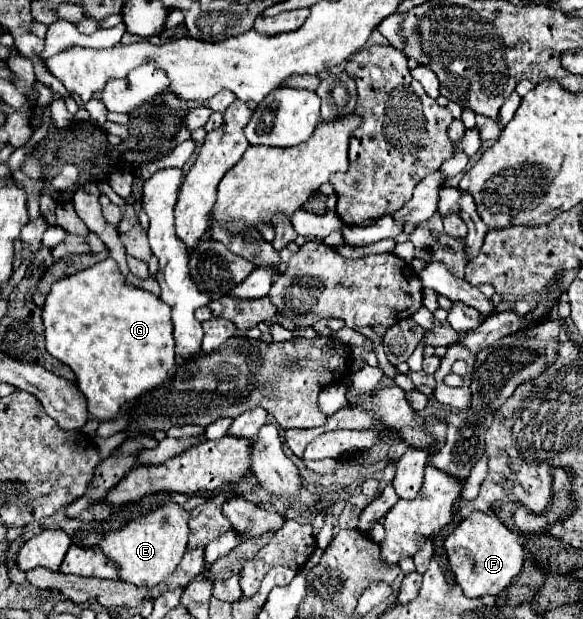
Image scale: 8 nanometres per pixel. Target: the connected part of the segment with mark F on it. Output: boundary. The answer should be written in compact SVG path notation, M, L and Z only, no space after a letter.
M472 512L466 520L462 520L458 528L444 540L444 548L456 582L462 586L468 598L500 594L506 586L510 586L524 564L524 550L518 534L506 528L496 516L484 512Z

